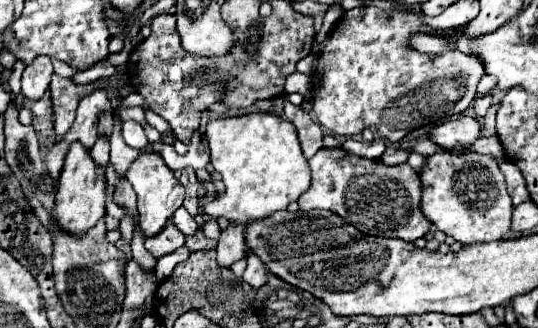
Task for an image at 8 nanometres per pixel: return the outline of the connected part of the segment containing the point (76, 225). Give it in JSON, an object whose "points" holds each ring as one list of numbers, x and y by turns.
{"points":[[72,143,68,157,66,157,66,163,64,163,64,169,62,169,62,175,58,179,52,221,58,225,60,231,82,237,104,215,106,215,106,189,104,189,102,167,98,167,92,161,90,151,86,151,80,143]]}

